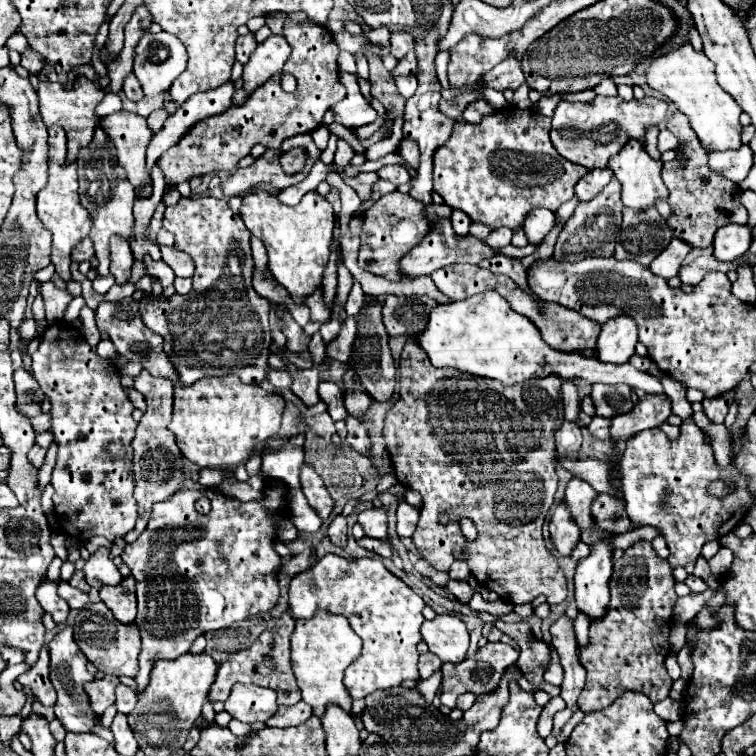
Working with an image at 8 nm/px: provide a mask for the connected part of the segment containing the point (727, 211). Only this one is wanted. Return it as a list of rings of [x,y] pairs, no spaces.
[[[681,112],[673,114],[667,120],[667,128],[681,140],[681,146],[677,148],[679,156],[685,156],[685,162],[675,158],[671,162],[663,164],[661,178],[669,190],[669,206],[671,206],[671,218],[667,220],[671,232],[675,238],[695,246],[695,248],[707,248],[713,242],[715,230],[725,224],[747,224],[747,210],[741,204],[741,188],[715,174],[707,164],[707,152],[703,152],[703,146],[699,140],[695,140],[695,132],[689,126],[687,116]]]

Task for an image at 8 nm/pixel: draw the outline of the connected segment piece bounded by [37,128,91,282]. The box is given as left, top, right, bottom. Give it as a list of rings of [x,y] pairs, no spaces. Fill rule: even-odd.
[[[49,128],[49,182],[37,194],[37,216],[53,236],[51,262],[55,264],[57,274],[65,282],[71,282],[71,272],[69,272],[71,250],[77,246],[77,242],[81,238],[85,238],[89,234],[91,218],[89,218],[87,210],[81,206],[81,202],[79,202],[77,168],[75,168],[75,164],[65,162],[65,154],[67,154],[67,136],[65,136],[63,128]]]

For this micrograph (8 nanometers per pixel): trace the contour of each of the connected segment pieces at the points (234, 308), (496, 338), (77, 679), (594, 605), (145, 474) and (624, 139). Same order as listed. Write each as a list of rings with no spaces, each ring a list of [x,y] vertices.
[[[181,198],[175,206],[167,206],[165,230],[173,232],[175,248],[189,254],[195,262],[193,288],[185,296],[159,298],[157,302],[141,306],[141,316],[147,328],[161,334],[165,340],[165,352],[171,364],[177,370],[177,376],[183,386],[205,376],[225,376],[235,374],[247,384],[261,384],[267,374],[267,358],[271,348],[271,330],[269,330],[269,302],[261,298],[253,286],[253,258],[251,258],[251,232],[243,224],[241,216],[231,212],[227,198]]]
[[[481,292],[475,294],[471,298],[465,298],[461,302],[453,302],[453,304],[441,304],[431,312],[431,320],[425,328],[425,332],[419,336],[419,344],[423,346],[423,350],[427,352],[429,360],[433,366],[437,368],[455,368],[473,376],[483,376],[483,378],[493,378],[503,382],[505,386],[511,384],[521,384],[527,378],[533,376],[547,376],[549,372],[557,372],[561,378],[585,378],[591,386],[595,383],[604,384],[627,384],[631,388],[639,388],[647,394],[663,394],[663,384],[661,378],[649,372],[641,372],[637,368],[633,368],[631,364],[623,364],[623,366],[613,366],[613,364],[599,364],[595,358],[583,358],[579,354],[567,354],[555,350],[541,338],[539,328],[523,314],[511,310],[511,306],[507,304],[507,300],[503,300],[497,292]]]
[[[65,628],[49,642],[49,654],[51,654],[51,682],[57,690],[57,702],[55,702],[55,716],[61,720],[63,728],[67,732],[89,732],[95,726],[101,724],[101,718],[95,716],[91,710],[91,702],[87,698],[87,692],[83,684],[93,678],[93,674],[87,672],[87,658],[83,652],[79,652],[75,640],[73,640],[73,628]]]
[[[597,542],[591,546],[591,554],[577,564],[575,572],[575,604],[579,612],[587,614],[589,622],[601,620],[609,604],[609,580],[611,580],[611,546]]]
[[[141,370],[141,374],[133,380],[133,388],[139,390],[145,396],[147,410],[137,426],[135,438],[133,438],[133,472],[135,472],[135,500],[139,504],[139,520],[133,530],[133,534],[127,534],[127,542],[135,542],[139,534],[147,526],[147,518],[151,514],[151,506],[159,500],[171,498],[175,492],[183,488],[185,482],[185,456],[175,444],[175,436],[169,432],[169,422],[173,416],[173,382],[167,378],[155,378],[147,370]]]
[[[595,96],[595,100],[583,102],[565,102],[561,100],[553,114],[551,124],[551,142],[555,150],[569,162],[581,164],[589,170],[607,168],[607,160],[615,156],[629,140],[639,140],[645,148],[645,132],[651,126],[659,126],[667,118],[667,102],[659,98],[633,98],[625,102],[619,96]]]

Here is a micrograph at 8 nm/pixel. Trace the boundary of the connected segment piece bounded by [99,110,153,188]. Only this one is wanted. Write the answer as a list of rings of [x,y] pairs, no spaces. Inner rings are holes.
[[[121,110],[117,114],[99,118],[99,124],[107,138],[115,144],[119,164],[127,170],[129,182],[135,188],[149,182],[145,170],[145,150],[153,132],[149,130],[147,120],[139,114]]]

